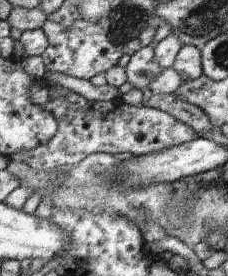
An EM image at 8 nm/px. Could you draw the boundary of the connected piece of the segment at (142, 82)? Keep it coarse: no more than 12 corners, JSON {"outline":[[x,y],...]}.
{"outline":[[154,46],[135,52],[124,67],[127,82],[145,90],[162,71]]}

